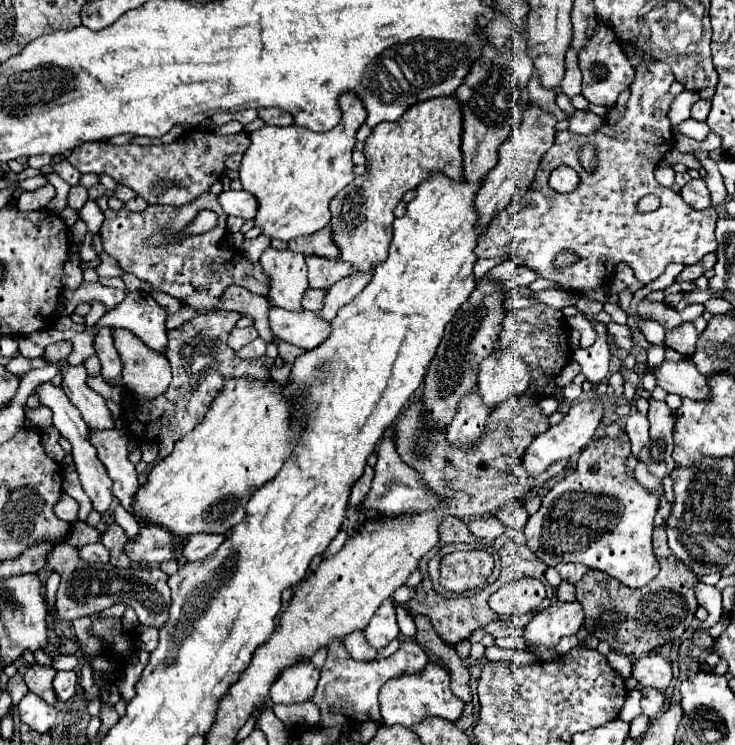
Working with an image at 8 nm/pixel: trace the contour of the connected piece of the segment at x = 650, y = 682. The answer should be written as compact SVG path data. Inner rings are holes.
M659 654L641 656L633 666L633 676L637 678L639 686L647 686L647 688L655 688L655 690L665 692L669 688L671 678L673 678L671 662Z

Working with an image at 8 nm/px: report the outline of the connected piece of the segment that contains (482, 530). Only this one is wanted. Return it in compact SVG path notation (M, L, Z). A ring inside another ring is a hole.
M485 516L485 518L475 518L469 522L469 530L481 538L481 540L493 540L501 536L507 528L503 522L499 522L495 516Z

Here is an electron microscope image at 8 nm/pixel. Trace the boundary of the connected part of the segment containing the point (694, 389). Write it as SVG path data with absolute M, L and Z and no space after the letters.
M685 358L681 362L663 362L657 370L657 384L671 394L679 394L683 398L693 398L697 402L709 400L711 390L705 382L705 376L699 374L695 364Z

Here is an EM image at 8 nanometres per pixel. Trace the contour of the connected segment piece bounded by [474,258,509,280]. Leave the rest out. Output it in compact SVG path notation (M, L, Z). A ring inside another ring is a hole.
M509 258L478 259L474 266L474 274L477 280L481 279L491 268Z

